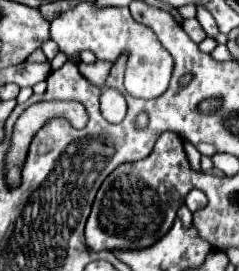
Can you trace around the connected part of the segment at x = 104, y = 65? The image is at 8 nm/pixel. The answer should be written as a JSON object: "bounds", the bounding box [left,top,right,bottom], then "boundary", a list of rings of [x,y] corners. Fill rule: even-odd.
{"bounds":[78,59,112,87],"boundary":[[[96,59],[94,63],[80,63],[78,67],[80,67],[80,73],[82,73],[84,77],[88,77],[88,81],[104,87],[104,79],[108,77],[108,73],[110,73],[110,69],[112,69],[112,63],[110,63],[110,61],[100,61],[100,59]]]}

